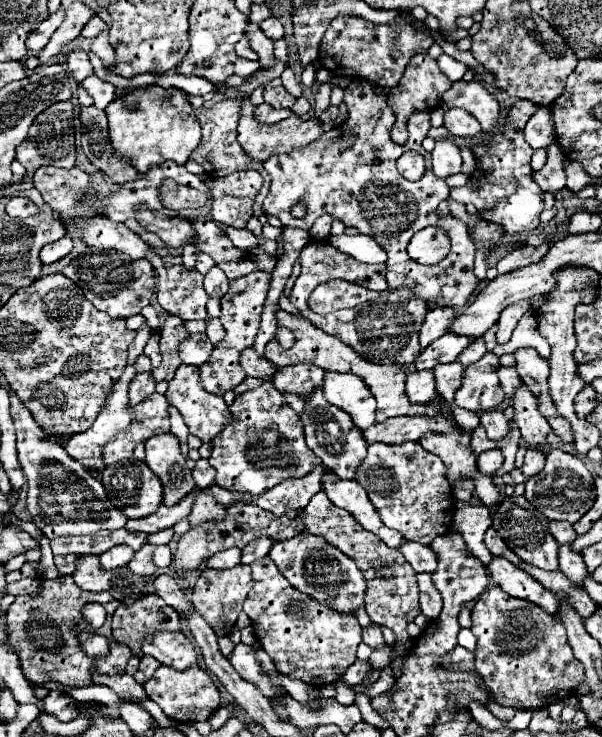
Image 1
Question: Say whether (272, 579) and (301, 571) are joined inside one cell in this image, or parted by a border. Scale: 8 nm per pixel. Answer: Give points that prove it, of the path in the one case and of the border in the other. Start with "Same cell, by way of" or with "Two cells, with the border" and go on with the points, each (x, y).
Two cells, with the border (268, 556), (279, 567), (280, 573), (298, 591), (312, 596), (320, 603), (327, 603), (333, 610), (340, 611), (340, 613), (355, 614)

